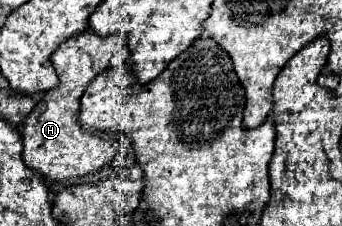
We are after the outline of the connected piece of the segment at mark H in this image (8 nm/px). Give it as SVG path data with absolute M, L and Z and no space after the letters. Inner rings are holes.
M90 29L64 41L52 55L52 65L58 73L60 85L46 91L44 97L36 103L32 113L24 121L22 129L22 159L24 163L38 173L46 183L58 183L66 179L84 177L100 171L116 153L122 153L130 147L130 139L124 135L92 135L82 131L78 125L80 97L86 91L88 83L94 81L100 73L108 69L110 57L118 47L126 45L126 35L98 37Z

